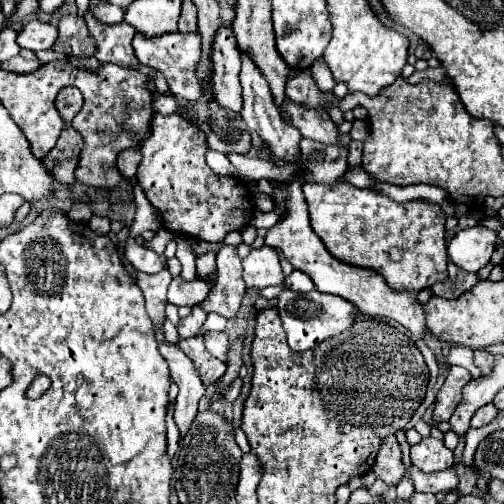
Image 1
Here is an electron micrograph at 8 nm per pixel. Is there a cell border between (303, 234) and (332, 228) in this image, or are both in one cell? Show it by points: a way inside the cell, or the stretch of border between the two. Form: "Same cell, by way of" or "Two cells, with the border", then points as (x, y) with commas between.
Two cells, with the border (310, 178), (302, 184), (302, 192), (308, 205), (308, 214), (313, 231), (319, 236), (322, 244), (325, 244), (330, 256), (343, 263), (369, 269)

